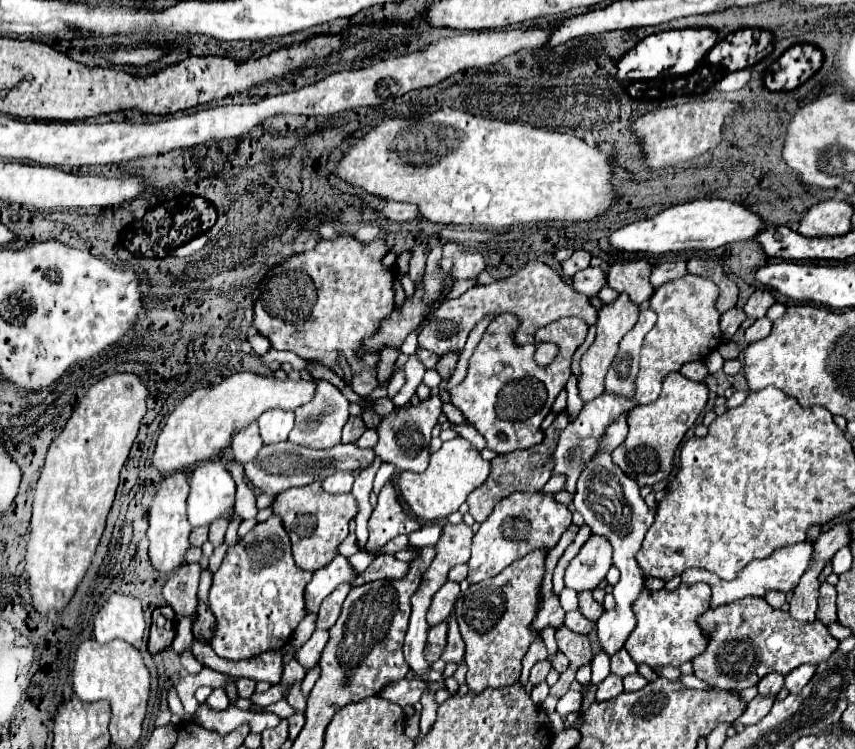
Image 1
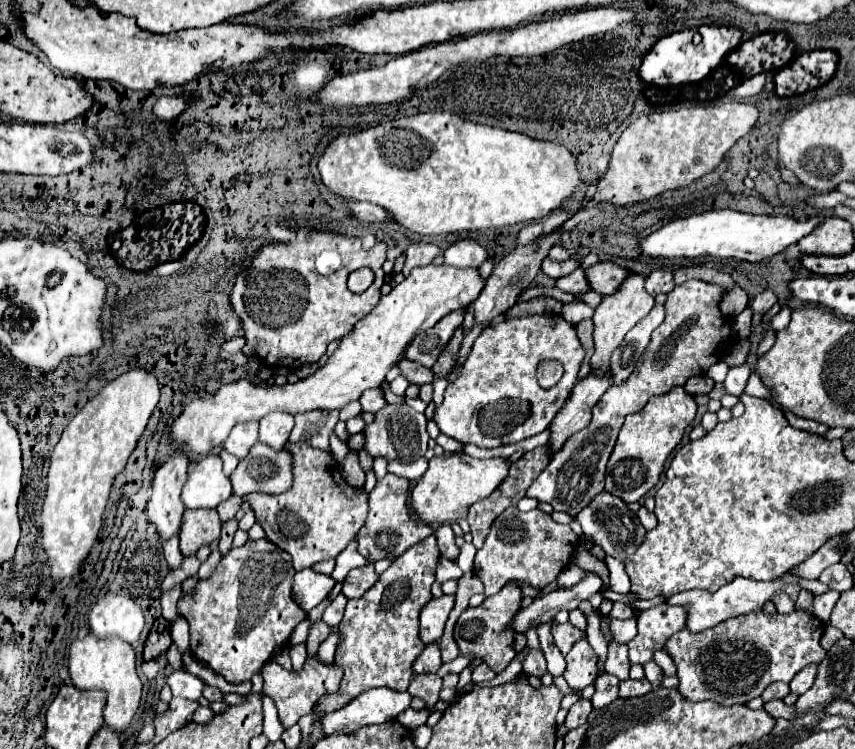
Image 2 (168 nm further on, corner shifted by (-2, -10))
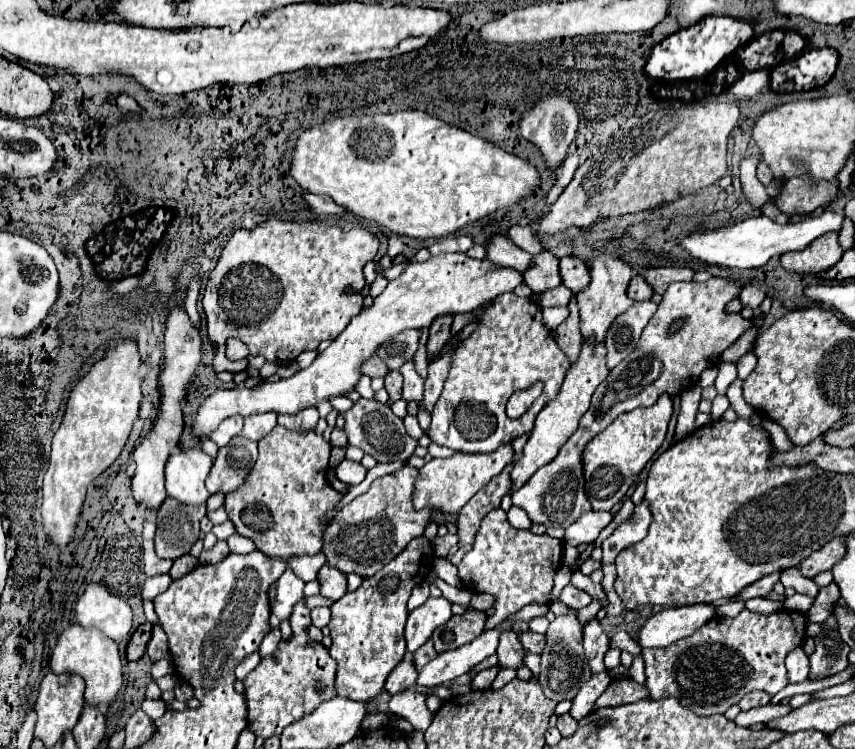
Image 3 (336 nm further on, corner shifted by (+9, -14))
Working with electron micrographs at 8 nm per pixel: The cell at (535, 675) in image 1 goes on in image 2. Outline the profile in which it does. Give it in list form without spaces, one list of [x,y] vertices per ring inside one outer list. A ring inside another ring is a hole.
[[[528,649],[524,661],[522,661],[524,673],[534,675],[534,677],[542,677],[546,673],[546,659],[544,653],[540,649]]]

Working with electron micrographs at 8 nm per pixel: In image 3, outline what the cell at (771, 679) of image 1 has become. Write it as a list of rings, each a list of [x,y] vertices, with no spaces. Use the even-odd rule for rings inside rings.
[[[753,691],[749,695],[745,695],[741,701],[739,701],[739,707],[741,711],[749,711],[753,707],[759,707],[759,705],[769,705],[771,703],[771,695],[765,693],[765,691]]]

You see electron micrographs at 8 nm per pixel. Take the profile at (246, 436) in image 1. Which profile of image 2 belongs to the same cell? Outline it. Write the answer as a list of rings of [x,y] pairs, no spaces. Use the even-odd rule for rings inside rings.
[[[248,421],[248,423],[240,423],[236,425],[228,439],[222,443],[222,447],[236,455],[238,459],[244,459],[248,455],[248,449],[258,441],[258,421]]]

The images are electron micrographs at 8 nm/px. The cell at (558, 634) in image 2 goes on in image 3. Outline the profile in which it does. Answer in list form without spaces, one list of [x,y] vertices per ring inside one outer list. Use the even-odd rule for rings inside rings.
[[[527,631],[527,633],[521,633],[519,635],[523,647],[527,653],[537,653],[541,655],[543,649],[545,649],[545,643],[547,643],[547,637],[545,635],[539,635],[539,633],[533,633],[533,631]]]

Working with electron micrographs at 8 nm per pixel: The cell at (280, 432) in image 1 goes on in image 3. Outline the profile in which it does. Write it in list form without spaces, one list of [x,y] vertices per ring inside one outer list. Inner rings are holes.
[[[263,413],[263,415],[249,415],[245,417],[245,427],[243,427],[243,437],[251,441],[263,439],[267,433],[273,431],[277,425],[277,413]]]

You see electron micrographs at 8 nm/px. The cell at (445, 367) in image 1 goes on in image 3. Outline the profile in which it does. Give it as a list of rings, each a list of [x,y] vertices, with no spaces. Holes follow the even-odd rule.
[[[441,315],[429,327],[429,341],[427,341],[427,359],[429,361],[433,361],[449,343],[451,323],[453,323],[453,315]]]

